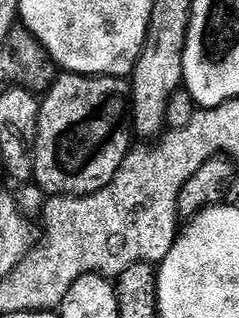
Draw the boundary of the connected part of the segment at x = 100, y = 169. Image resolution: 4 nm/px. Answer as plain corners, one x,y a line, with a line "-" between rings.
57,75
40,100
36,144
32,147
34,184
48,196
93,196
118,174
133,147
132,136
127,79

